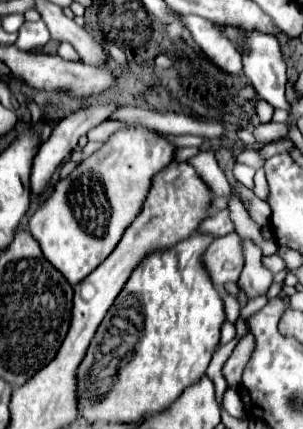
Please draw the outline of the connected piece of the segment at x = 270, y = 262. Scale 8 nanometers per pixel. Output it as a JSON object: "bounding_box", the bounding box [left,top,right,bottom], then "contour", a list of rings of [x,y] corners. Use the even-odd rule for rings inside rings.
{"bounding_box":[261,255,285,273],"contour":[[[267,255],[267,257],[261,257],[261,263],[263,267],[267,267],[271,273],[279,273],[285,269],[285,263],[279,255]]]}

